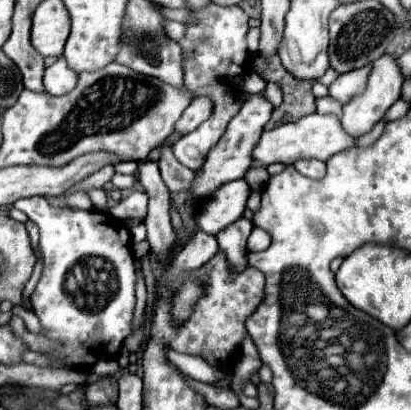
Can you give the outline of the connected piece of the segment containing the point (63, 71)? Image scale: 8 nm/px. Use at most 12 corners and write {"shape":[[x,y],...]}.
{"shape":[[64,59],[44,69],[44,87],[50,95],[74,89],[78,73]]}

